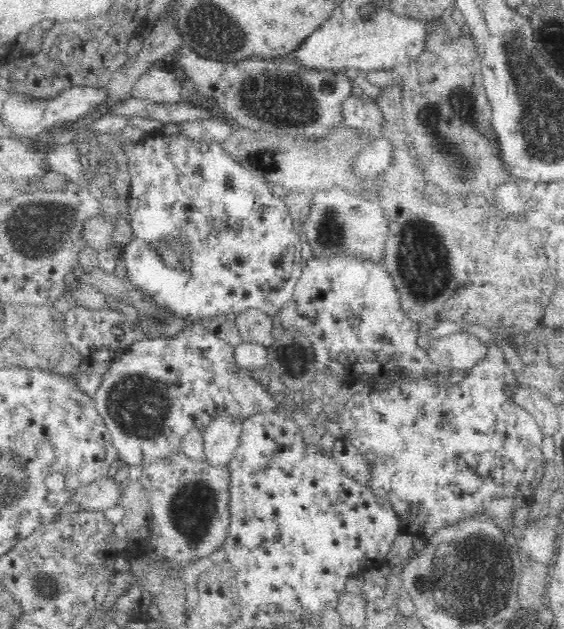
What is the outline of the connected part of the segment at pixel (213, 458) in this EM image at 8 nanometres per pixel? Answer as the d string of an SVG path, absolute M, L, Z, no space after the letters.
M222 412L205 426L204 451L208 461L226 466L239 444L243 420L240 415Z

